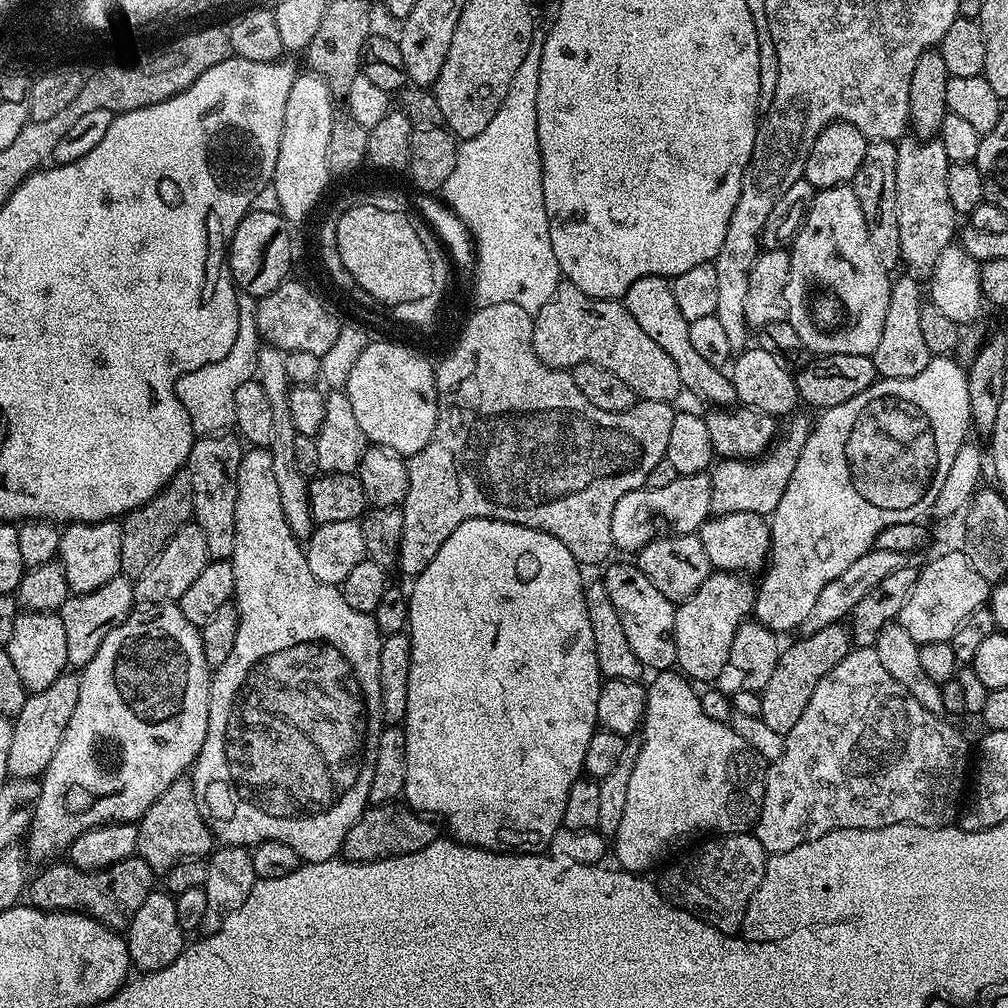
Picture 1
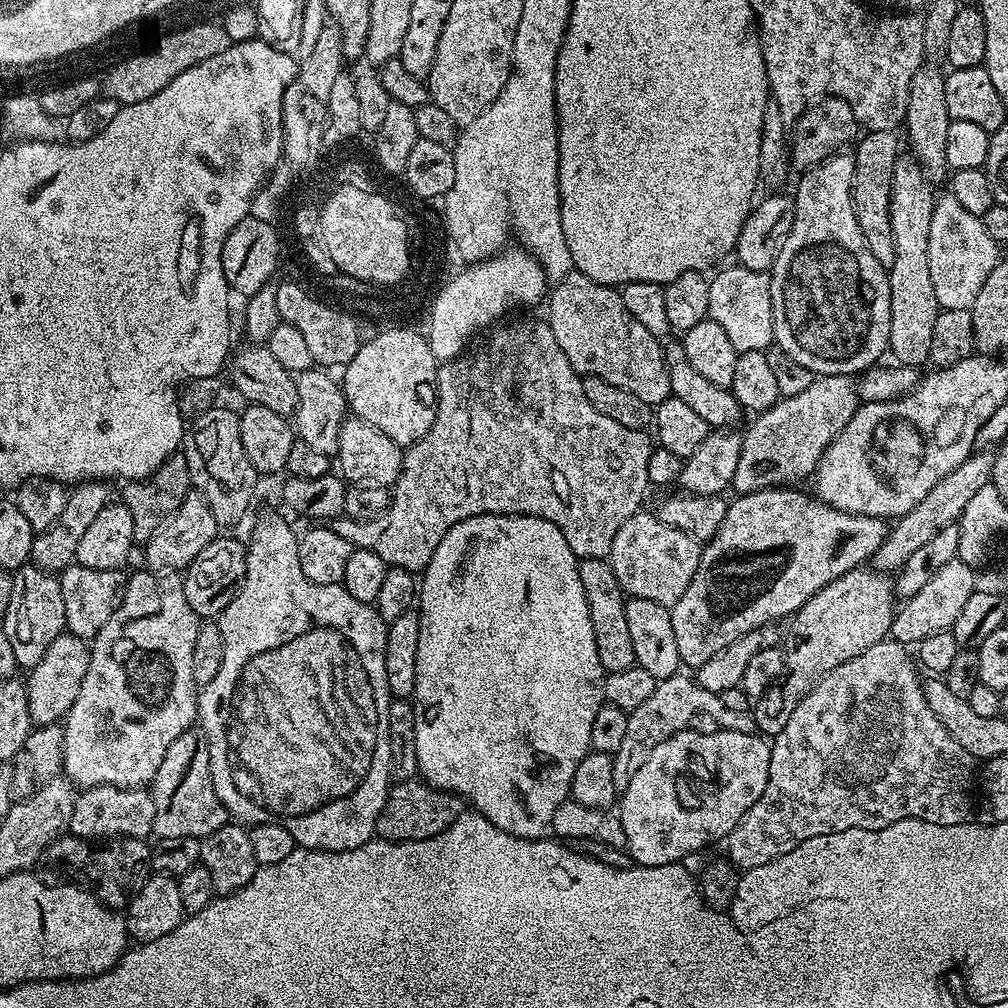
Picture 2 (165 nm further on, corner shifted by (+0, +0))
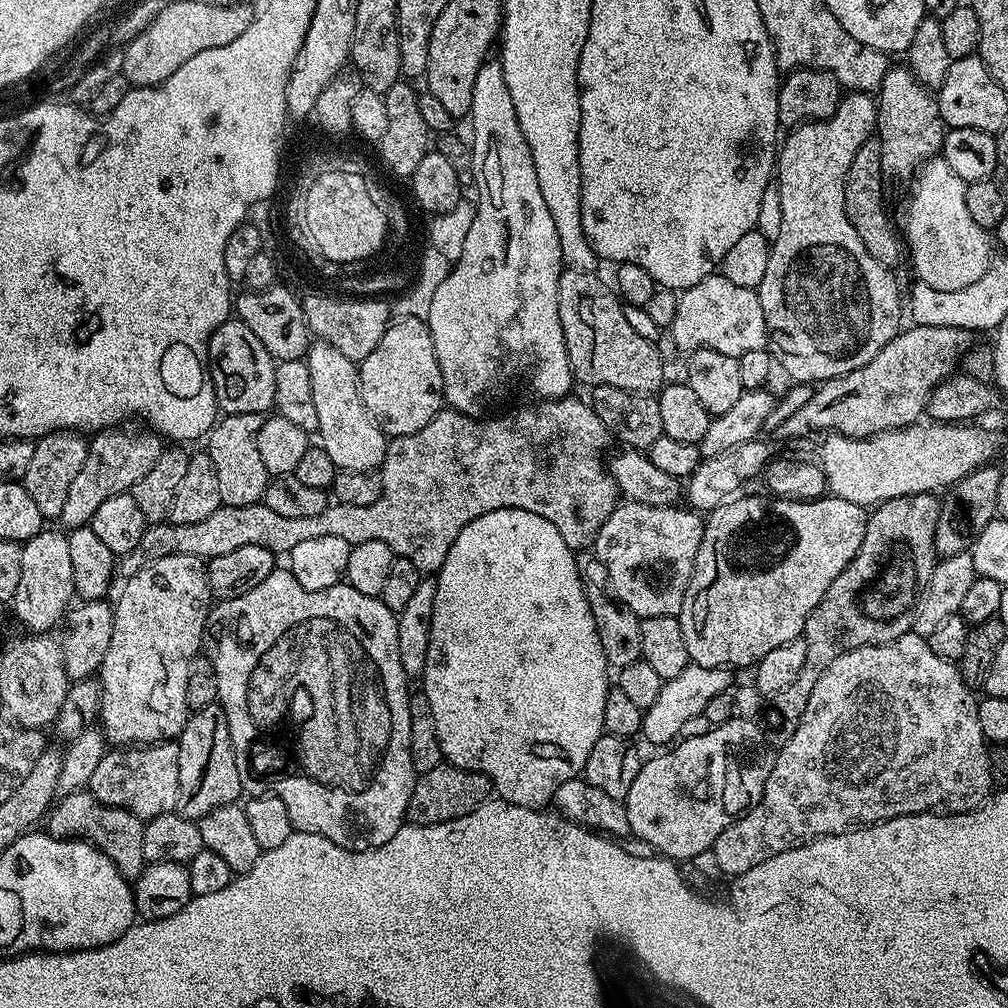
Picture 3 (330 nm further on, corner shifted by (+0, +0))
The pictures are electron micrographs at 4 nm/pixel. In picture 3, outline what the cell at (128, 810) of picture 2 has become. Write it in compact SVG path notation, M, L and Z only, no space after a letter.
M157 741L133 748L120 746L105 751L87 785L99 803L121 807L144 822L158 814L177 811L178 748L175 741Z

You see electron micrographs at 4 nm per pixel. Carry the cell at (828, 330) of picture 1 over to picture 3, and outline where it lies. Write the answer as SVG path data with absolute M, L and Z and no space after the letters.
M849 91L841 95L840 105L834 110L834 114L825 120L811 120L809 124L799 124L796 128L787 133L788 137L783 137L778 148L778 159L774 169L774 180L780 189L780 205L782 206L782 230L778 230L778 238L771 241L768 249L768 261L766 262L766 274L762 274L762 282L759 286L760 301L762 302L762 314L766 318L768 327L768 343L770 345L770 355L777 365L784 367L784 372L789 376L789 381L802 384L812 384L813 382L823 382L833 380L842 374L850 374L850 370L858 370L858 366L866 366L874 354L886 346L896 337L896 333L901 331L900 312L902 316L902 292L896 285L896 280L891 271L883 268L870 254L866 254L866 246L862 246L862 238L850 226L850 218L844 209L844 183L846 174L850 170L850 162L854 162L854 154L858 154L858 146L862 146L866 141L873 139L876 131L876 101L867 92Z

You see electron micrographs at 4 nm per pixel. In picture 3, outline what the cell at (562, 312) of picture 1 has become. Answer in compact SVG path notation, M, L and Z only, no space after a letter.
M564 270L558 282L558 314L562 322L562 334L566 342L566 354L572 367L572 375L587 386L605 384L618 386L622 390L652 394L665 383L664 364L656 353L657 345L653 341L642 338L626 322L625 305L618 299L617 293L599 280L596 272L573 272Z

